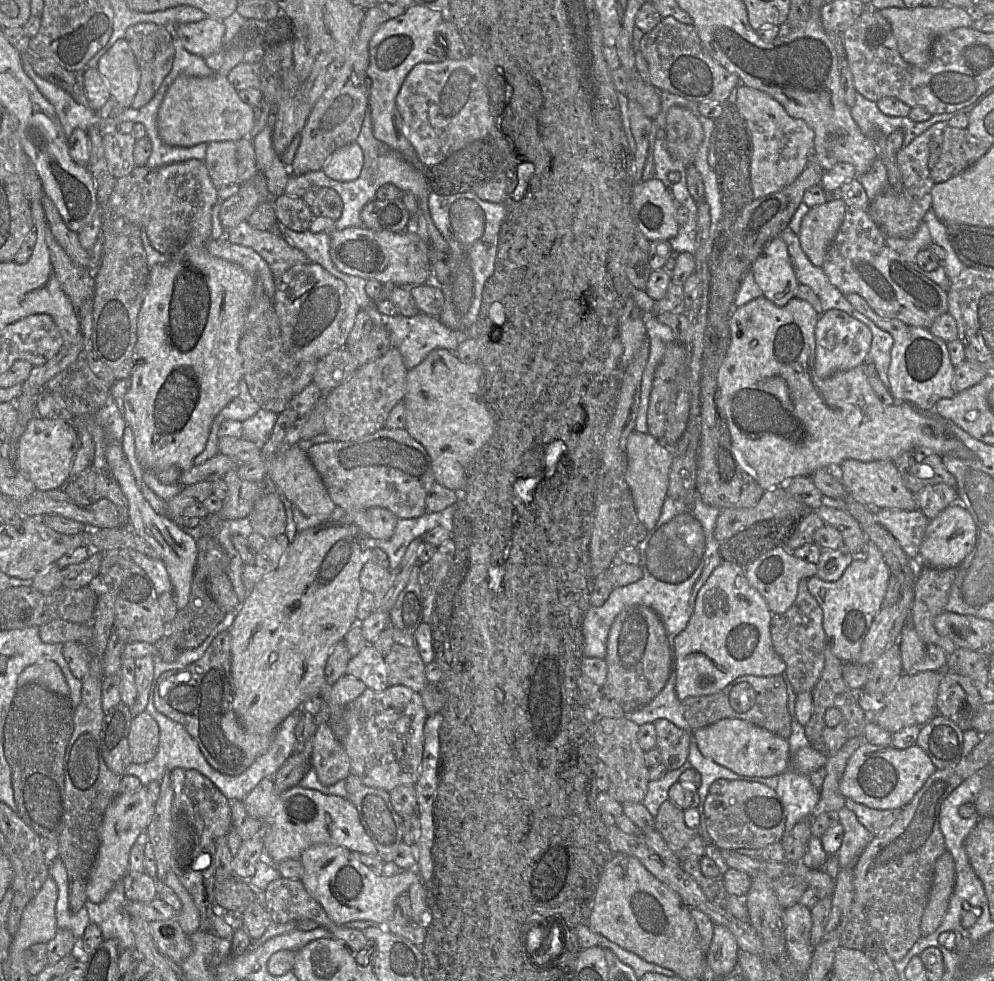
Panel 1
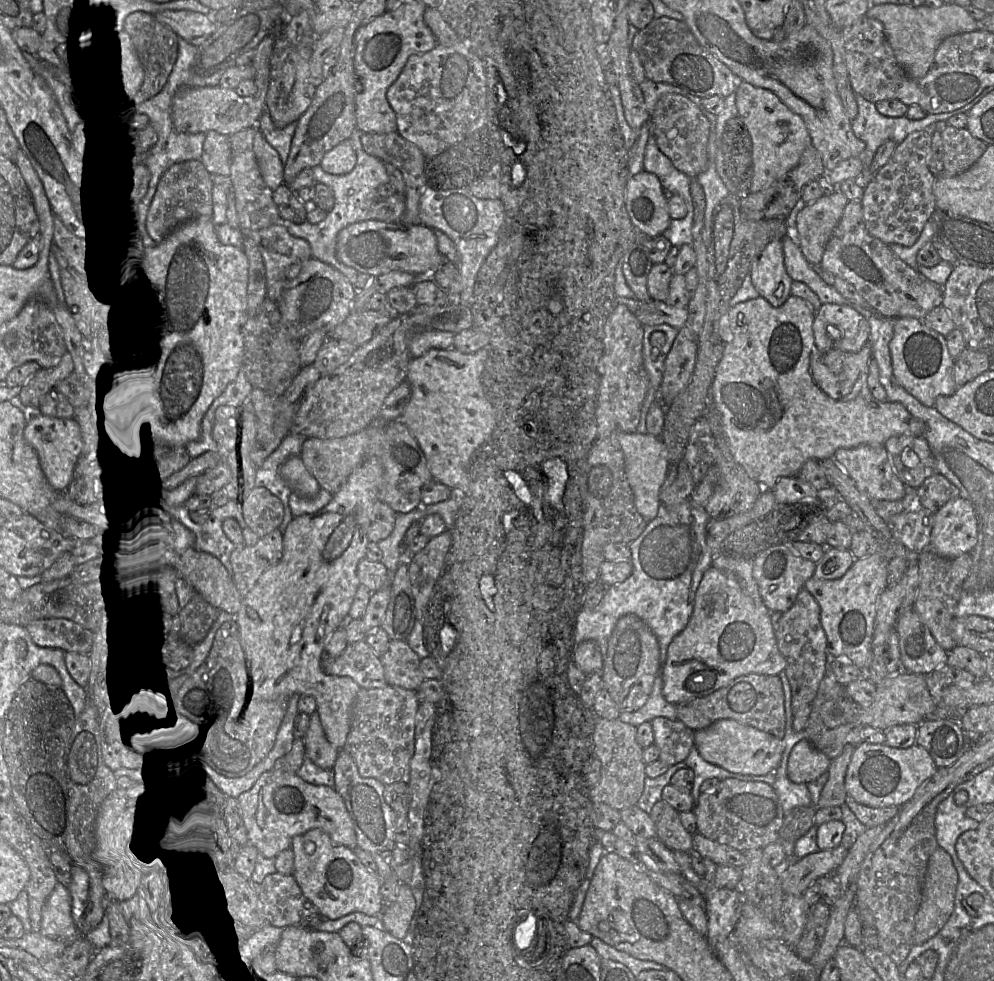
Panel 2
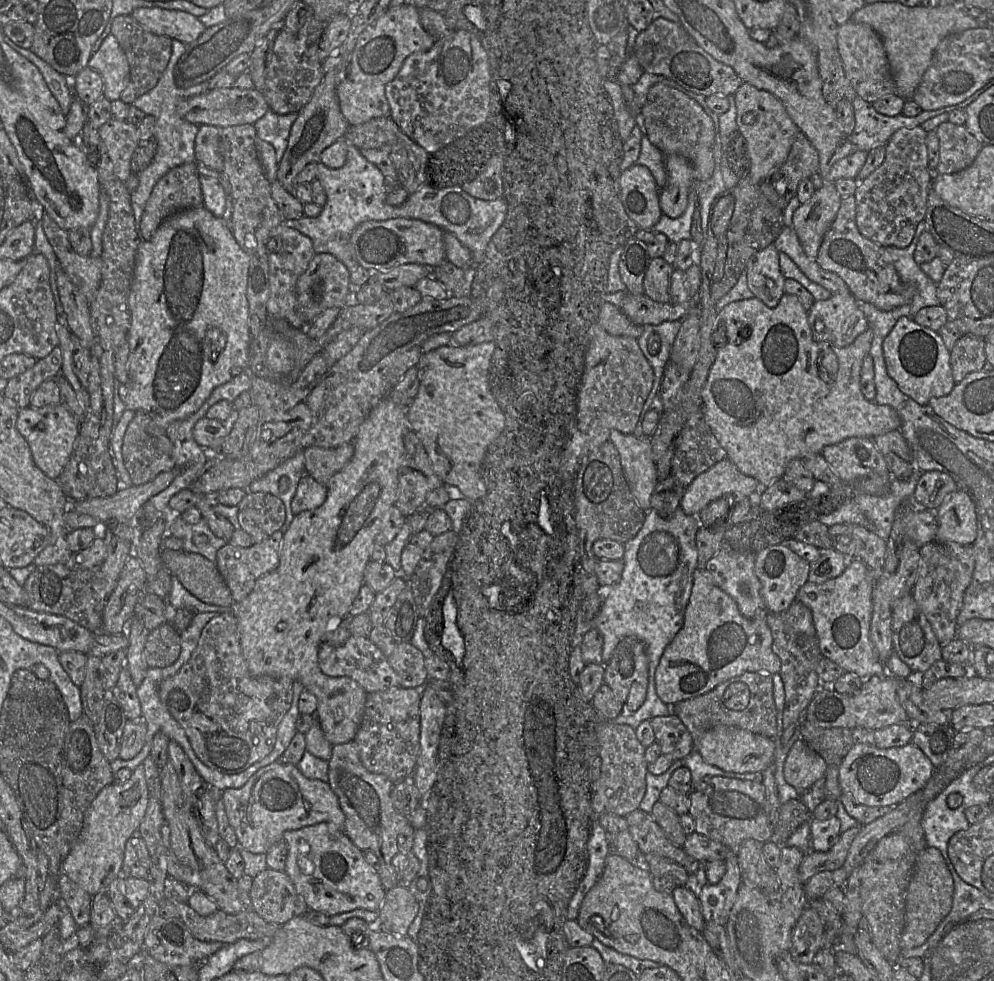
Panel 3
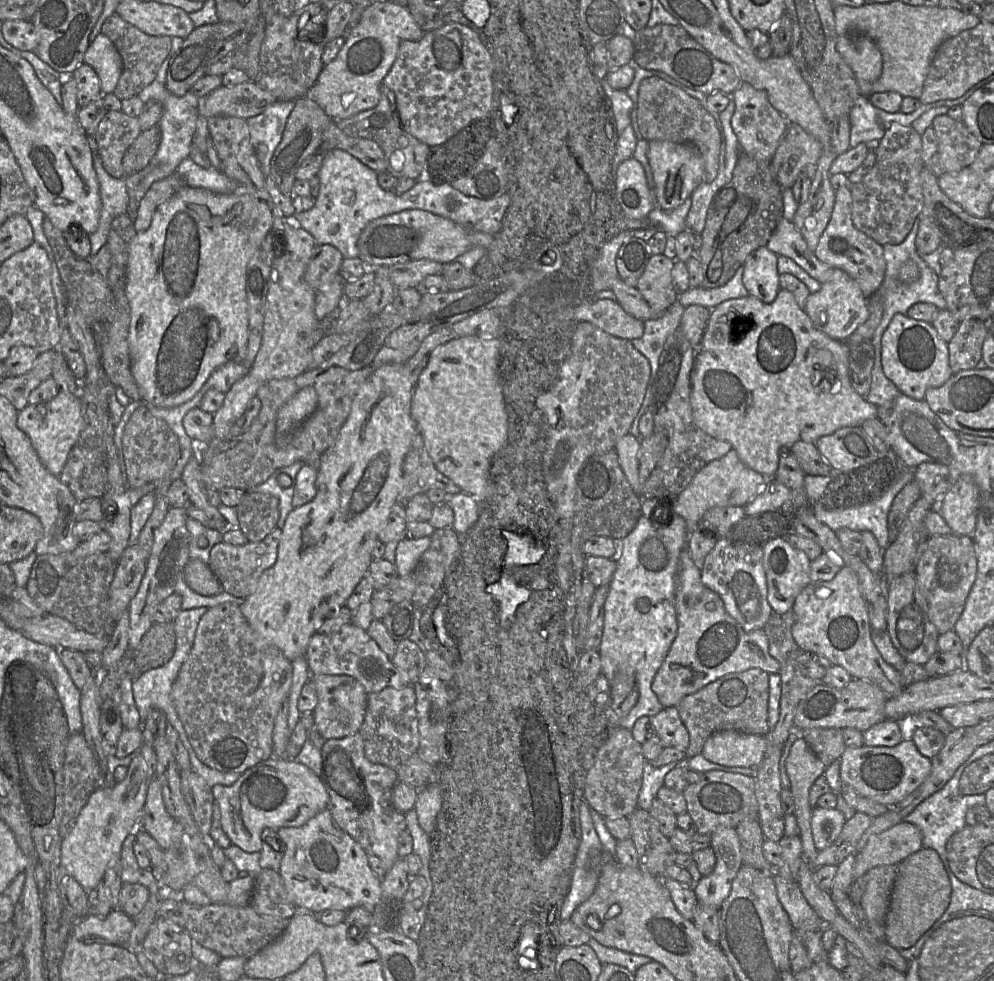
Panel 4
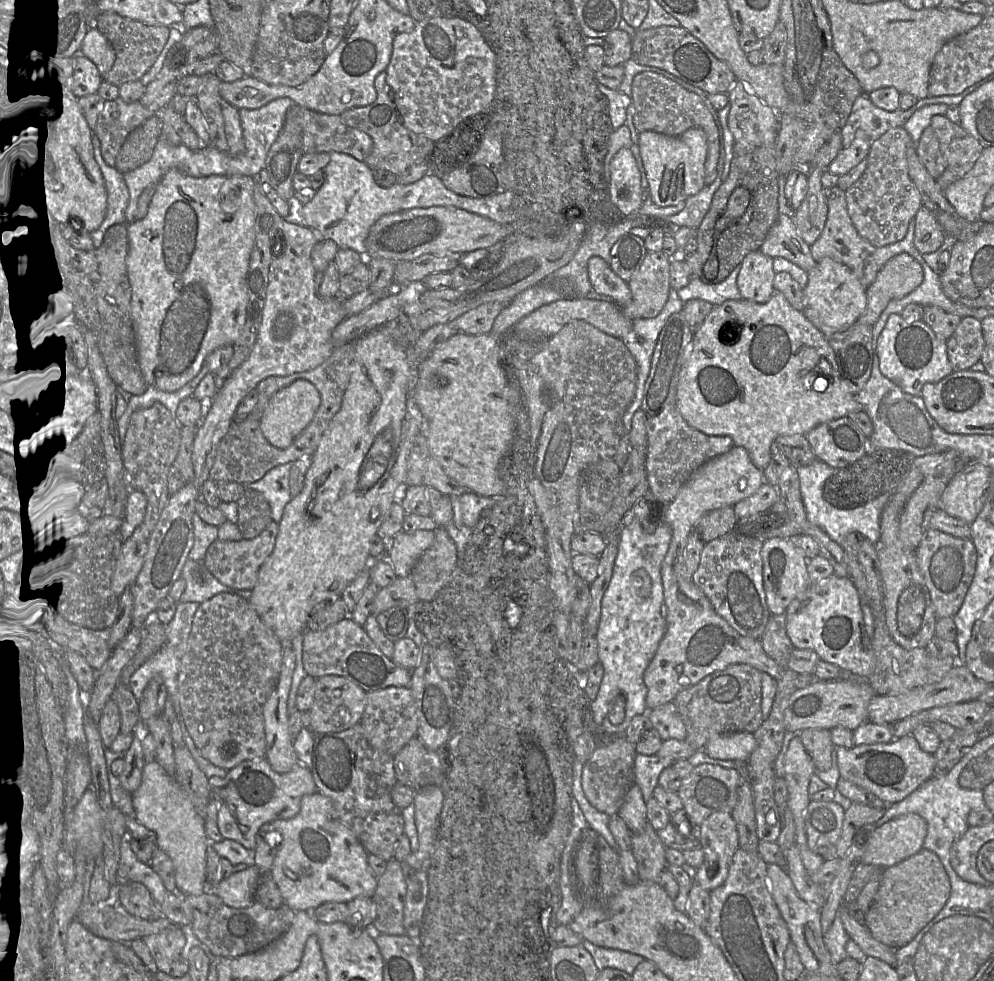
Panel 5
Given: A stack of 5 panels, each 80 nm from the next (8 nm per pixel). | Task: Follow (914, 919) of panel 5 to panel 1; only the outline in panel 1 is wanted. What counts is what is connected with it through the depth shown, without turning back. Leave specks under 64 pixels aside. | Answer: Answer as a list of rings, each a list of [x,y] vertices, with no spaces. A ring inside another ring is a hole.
[[[947,850],[934,864],[932,886],[920,923],[922,937],[932,934],[942,923],[954,891],[955,881],[955,861]]]

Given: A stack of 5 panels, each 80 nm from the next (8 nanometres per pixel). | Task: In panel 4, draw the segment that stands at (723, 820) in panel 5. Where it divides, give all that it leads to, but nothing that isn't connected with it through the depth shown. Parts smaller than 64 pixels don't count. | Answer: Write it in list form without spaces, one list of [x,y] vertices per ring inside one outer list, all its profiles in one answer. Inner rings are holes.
[[[723,828],[710,835],[715,853],[713,872],[694,883],[698,903],[719,908],[729,896],[733,880],[742,866],[739,837],[735,828]]]

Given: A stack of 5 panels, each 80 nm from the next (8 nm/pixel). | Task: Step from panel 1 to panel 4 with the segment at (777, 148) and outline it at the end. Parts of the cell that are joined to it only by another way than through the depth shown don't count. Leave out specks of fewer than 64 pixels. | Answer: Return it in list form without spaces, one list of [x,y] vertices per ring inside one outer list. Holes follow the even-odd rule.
[[[741,82],[730,96],[735,104],[731,125],[742,153],[756,160],[771,162],[790,122],[772,106],[764,91],[748,83]]]

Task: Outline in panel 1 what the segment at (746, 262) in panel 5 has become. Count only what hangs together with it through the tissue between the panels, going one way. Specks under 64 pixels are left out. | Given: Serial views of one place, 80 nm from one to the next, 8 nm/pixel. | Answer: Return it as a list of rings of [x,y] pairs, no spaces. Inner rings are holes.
[[[781,237],[771,240],[753,263],[751,270],[755,282],[760,287],[763,296],[778,307],[785,306],[800,285],[798,282],[786,243]]]

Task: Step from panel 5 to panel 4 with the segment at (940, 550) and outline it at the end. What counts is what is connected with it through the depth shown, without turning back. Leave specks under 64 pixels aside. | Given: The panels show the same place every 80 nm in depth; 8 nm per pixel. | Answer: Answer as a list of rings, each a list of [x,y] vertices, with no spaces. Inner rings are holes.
[[[929,536],[917,560],[915,574],[918,587],[926,600],[928,616],[939,634],[954,630],[961,616],[969,591],[977,575],[977,554],[970,536]]]

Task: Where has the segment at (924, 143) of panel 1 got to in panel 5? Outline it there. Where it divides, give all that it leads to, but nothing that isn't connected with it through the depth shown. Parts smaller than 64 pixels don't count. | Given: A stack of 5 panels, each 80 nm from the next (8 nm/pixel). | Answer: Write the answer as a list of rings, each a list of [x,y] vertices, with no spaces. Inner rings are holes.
[[[904,127],[886,131],[871,143],[864,173],[846,190],[848,213],[857,232],[876,248],[902,240],[910,220],[922,206],[919,191],[908,173],[906,151],[910,146],[914,144]]]

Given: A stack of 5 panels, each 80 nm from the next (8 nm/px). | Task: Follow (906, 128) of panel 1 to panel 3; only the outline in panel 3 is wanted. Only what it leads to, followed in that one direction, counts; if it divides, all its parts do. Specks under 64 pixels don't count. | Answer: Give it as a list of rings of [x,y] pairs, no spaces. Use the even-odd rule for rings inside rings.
[[[856,95],[852,100],[855,125],[848,138],[859,150],[869,152],[875,147],[886,145],[897,130],[920,126],[930,118],[956,110],[955,106],[962,103],[935,110],[922,110],[921,113],[914,117],[906,117],[903,114],[886,116],[878,113],[872,103]]]

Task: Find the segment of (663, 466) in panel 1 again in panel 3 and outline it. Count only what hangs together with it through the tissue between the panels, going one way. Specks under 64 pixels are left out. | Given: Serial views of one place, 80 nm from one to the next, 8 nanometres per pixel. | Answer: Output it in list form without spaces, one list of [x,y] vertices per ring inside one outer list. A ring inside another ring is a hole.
[[[612,430],[610,440],[619,452],[624,475],[636,502],[645,512],[649,511],[652,494],[659,482],[649,438]]]

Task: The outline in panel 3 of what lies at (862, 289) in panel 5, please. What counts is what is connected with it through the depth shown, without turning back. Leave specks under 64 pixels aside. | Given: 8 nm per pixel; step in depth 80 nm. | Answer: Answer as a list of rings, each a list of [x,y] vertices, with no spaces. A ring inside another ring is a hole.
[[[833,293],[826,300],[815,301],[808,312],[813,339],[847,347],[868,328],[864,313],[853,294]]]

